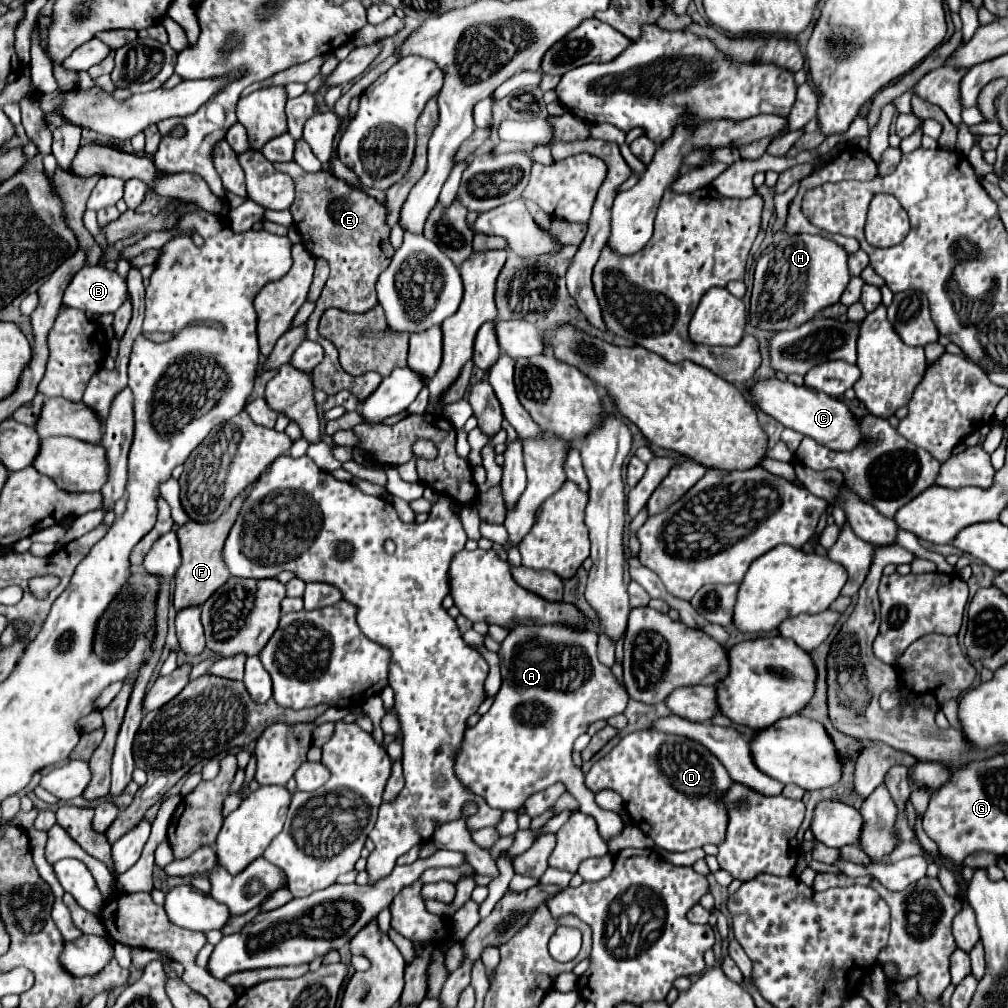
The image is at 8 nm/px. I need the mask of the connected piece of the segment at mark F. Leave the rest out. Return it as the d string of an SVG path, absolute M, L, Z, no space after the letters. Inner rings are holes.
M247 490L243 492L243 496L235 498L233 504L227 508L227 512L217 518L211 524L195 524L195 522L187 522L177 530L177 538L179 538L179 548L181 548L181 566L175 572L177 582L175 582L175 610L183 610L189 606L201 606L217 588L221 588L227 580L229 580L229 572L223 568L223 560L221 560L221 550L223 550L223 540L227 538L227 532L231 530L231 524L235 522L235 516L239 514L239 508L243 504L247 496Z

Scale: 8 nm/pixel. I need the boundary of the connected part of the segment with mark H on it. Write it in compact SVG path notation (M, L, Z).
M793 234L779 240L757 260L751 292L749 320L761 330L789 330L811 320L819 310L839 302L849 284L847 252L829 238L813 234Z

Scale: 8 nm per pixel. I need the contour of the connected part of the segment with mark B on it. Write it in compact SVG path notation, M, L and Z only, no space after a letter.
M103 264L81 268L69 282L63 304L79 308L83 312L107 314L115 312L127 298L127 284L117 274L107 270Z

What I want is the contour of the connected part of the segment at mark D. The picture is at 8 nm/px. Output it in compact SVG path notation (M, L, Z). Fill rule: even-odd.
M637 730L623 736L585 776L585 786L593 794L605 788L621 794L631 824L667 852L687 852L705 844L719 846L725 840L723 796L731 784L725 766L703 744L657 730Z

